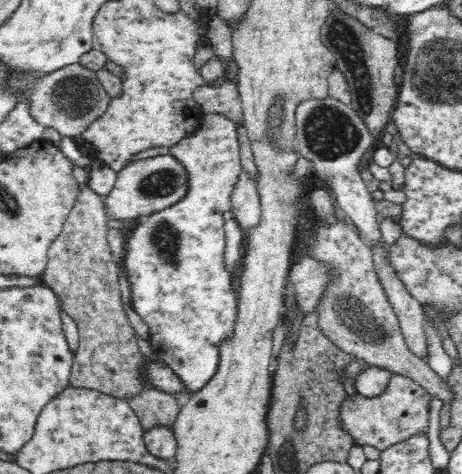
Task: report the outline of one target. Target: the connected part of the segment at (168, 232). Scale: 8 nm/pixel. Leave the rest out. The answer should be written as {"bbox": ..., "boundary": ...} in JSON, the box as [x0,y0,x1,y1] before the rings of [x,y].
{"bbox":[125,113,243,404],"boundary":[[[217,113],[204,116],[200,128],[196,133],[191,138],[185,139],[169,149],[169,153],[183,166],[183,169],[186,169],[186,192],[179,201],[173,202],[173,205],[148,215],[147,219],[139,219],[139,223],[136,226],[133,225],[129,230],[126,230],[127,253],[125,253],[125,269],[131,289],[130,305],[133,311],[135,311],[148,326],[150,345],[156,352],[158,359],[161,359],[169,366],[169,369],[173,371],[174,375],[177,376],[178,380],[182,383],[182,389],[174,394],[177,404],[182,404],[192,393],[201,389],[216,372],[219,351],[218,343],[222,338],[229,336],[233,322],[235,321],[238,293],[235,292],[236,287],[233,287],[233,275],[231,275],[231,271],[229,271],[227,265],[225,265],[225,230],[223,230],[225,219],[223,219],[223,213],[230,210],[230,191],[237,179],[237,174],[243,170],[243,168],[240,164],[239,138],[237,138],[235,124],[229,121],[225,116]]]}

